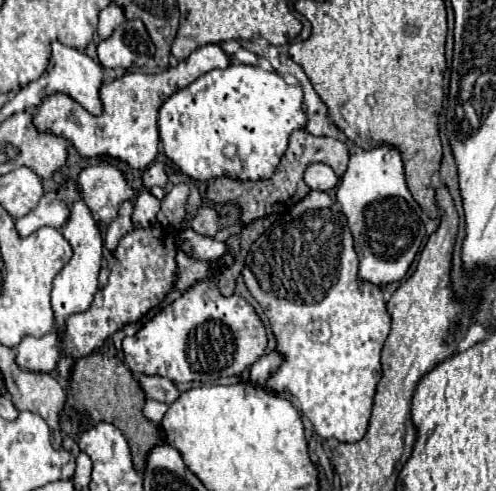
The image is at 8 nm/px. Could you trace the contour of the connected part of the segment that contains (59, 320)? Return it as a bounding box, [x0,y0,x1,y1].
[51,201,103,335]

